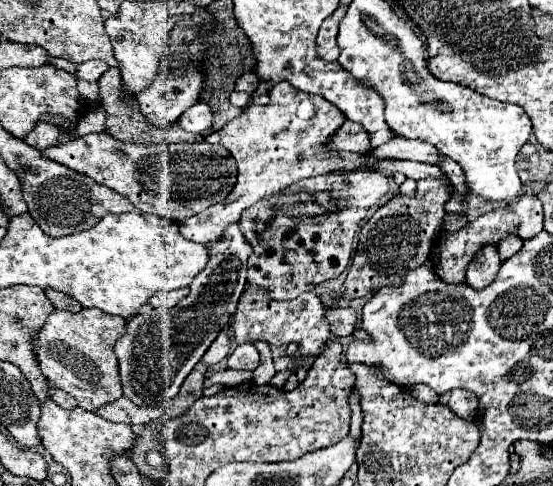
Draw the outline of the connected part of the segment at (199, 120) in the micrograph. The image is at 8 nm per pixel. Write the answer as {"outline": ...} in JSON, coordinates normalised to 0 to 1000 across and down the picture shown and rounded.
{"outline":[[[356,210],[349,222],[327,235],[320,255],[338,272],[371,276],[371,267],[378,267],[385,255],[385,230],[371,210]]]}

